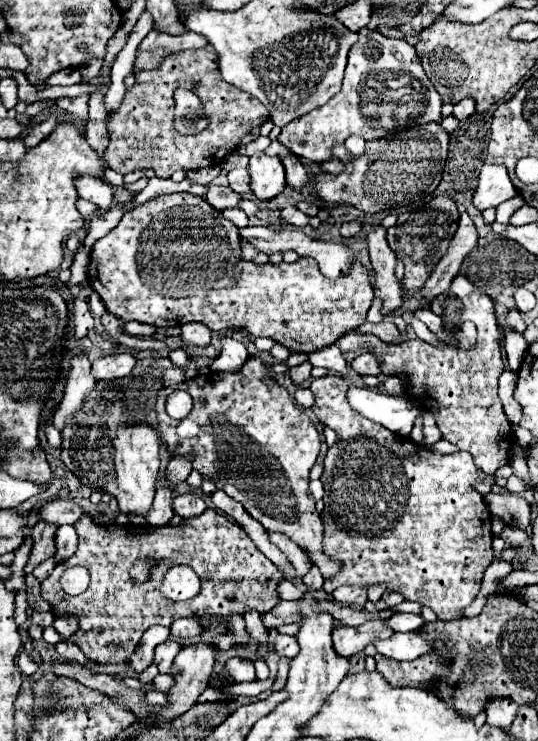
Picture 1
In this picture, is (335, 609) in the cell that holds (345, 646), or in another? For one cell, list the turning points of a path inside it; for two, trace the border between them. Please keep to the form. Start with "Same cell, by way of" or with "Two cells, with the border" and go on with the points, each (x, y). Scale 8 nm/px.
Two cells, with the border (342, 626), (358, 628), (360, 625), (363, 625), (368, 621), (386, 621)

